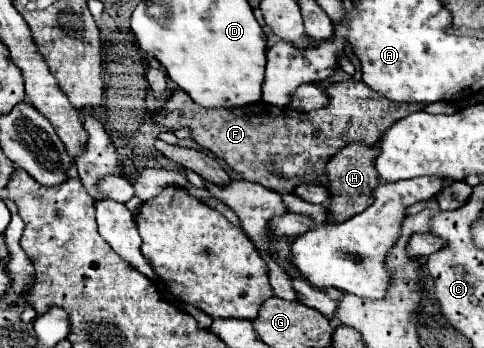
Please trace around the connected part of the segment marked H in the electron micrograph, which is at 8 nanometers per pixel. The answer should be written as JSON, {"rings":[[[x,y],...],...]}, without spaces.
{"rings":[[[350,143],[346,145],[342,151],[338,151],[328,167],[326,167],[326,175],[328,175],[328,189],[332,193],[330,197],[330,223],[340,223],[344,219],[350,219],[358,213],[362,213],[368,205],[372,205],[372,191],[376,189],[376,185],[380,183],[380,175],[374,167],[374,161],[378,157],[378,147],[368,147],[364,143]]]}

